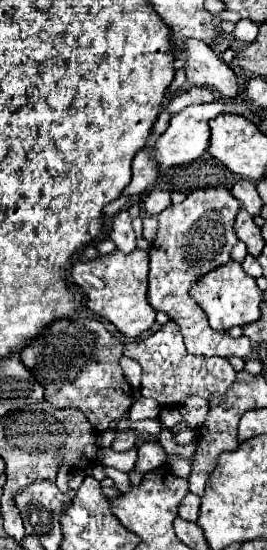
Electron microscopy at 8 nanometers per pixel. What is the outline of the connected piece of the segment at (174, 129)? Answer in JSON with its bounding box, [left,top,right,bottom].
[151,99,245,171]

